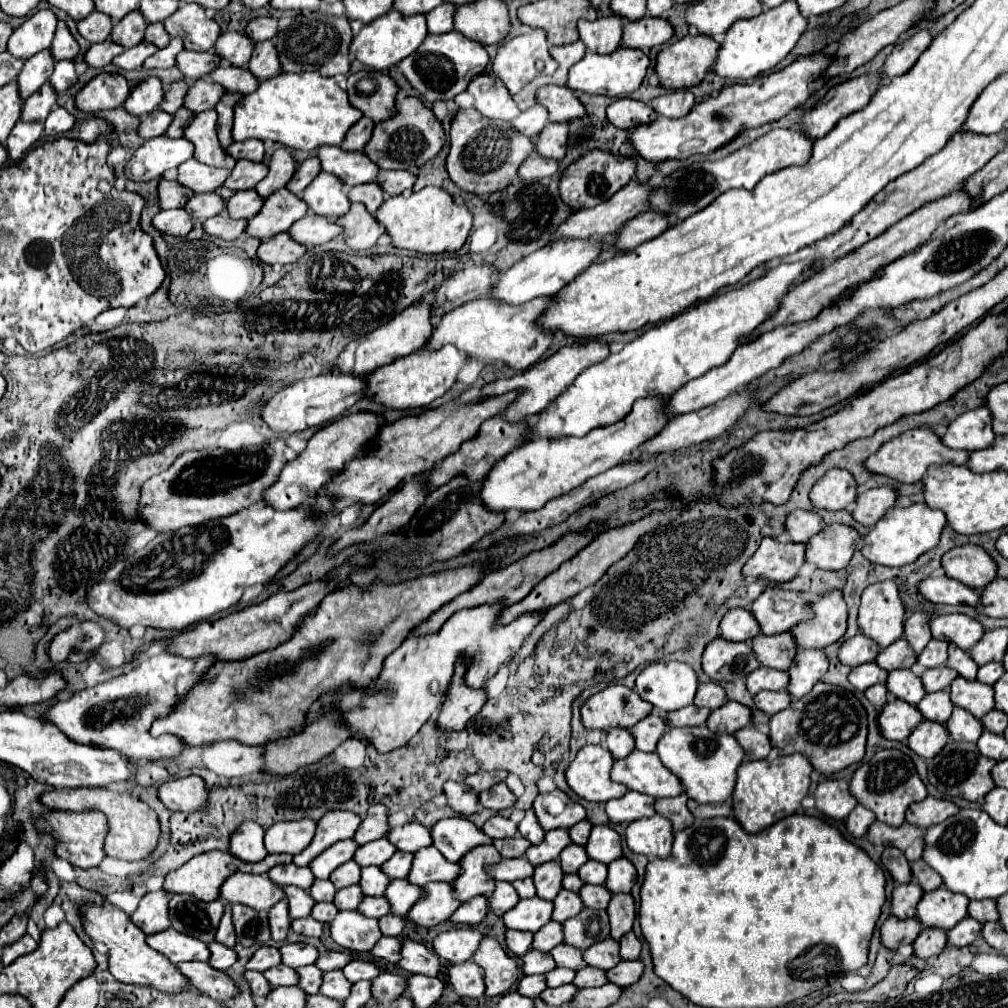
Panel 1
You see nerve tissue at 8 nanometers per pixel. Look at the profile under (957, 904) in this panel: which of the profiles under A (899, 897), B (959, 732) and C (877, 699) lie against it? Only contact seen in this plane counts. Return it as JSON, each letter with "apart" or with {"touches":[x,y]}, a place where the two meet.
{"A":{"touches":[919,903]},"B":"apart","C":"apart"}

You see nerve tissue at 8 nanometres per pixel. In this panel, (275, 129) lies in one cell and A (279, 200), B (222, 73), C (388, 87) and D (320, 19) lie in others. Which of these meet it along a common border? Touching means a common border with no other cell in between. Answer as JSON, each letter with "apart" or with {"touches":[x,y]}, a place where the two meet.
{"A":"apart","B":{"touches":[254,90]},"C":{"touches":[351,103]},"D":{"touches":[311,70]}}

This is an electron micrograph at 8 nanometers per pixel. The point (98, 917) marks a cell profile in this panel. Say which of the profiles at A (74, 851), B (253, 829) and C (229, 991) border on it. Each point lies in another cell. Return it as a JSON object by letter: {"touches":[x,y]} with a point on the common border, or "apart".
{"A":"apart","B":"apart","C":{"touches":[185,977]}}

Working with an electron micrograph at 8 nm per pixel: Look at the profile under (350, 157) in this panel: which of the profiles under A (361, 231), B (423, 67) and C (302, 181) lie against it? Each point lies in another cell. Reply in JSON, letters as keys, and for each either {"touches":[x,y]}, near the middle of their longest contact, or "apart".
{"A":"apart","B":"apart","C":{"touches":[320,161]}}

